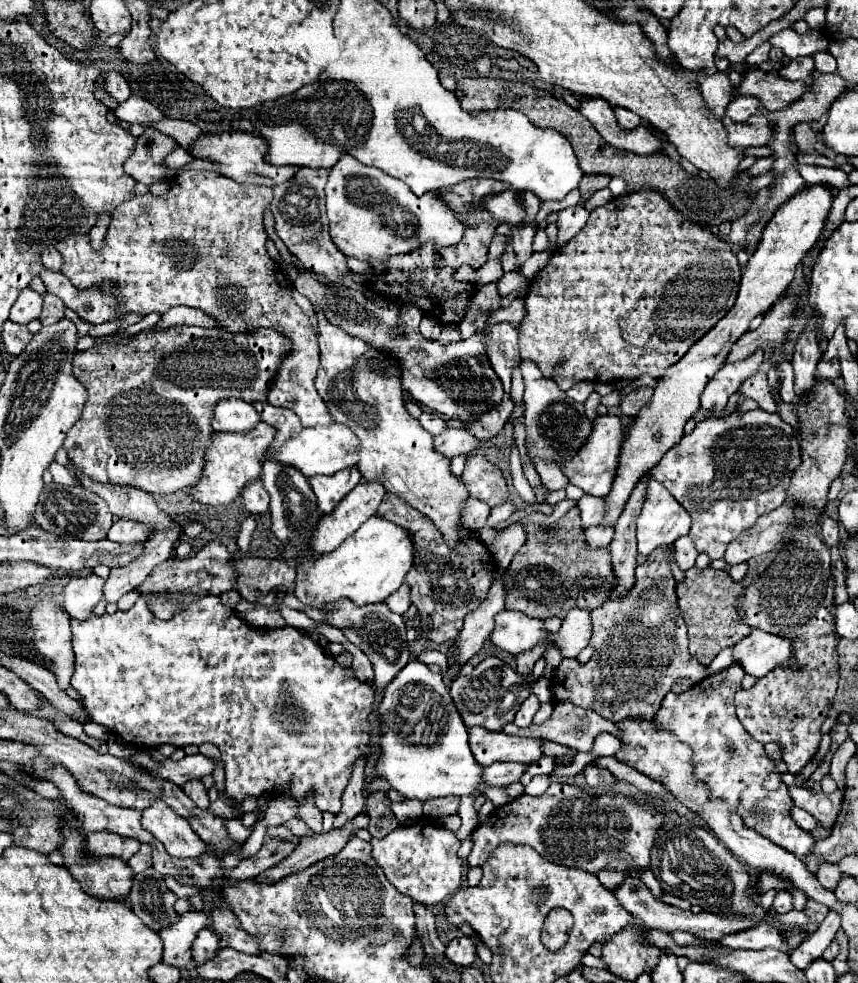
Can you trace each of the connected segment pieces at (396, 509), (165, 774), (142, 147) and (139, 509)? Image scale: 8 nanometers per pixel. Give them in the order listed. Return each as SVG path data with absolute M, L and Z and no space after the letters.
M385 492L383 502L379 504L377 516L383 516L387 520L393 520L393 524L401 524L411 532L415 540L415 566L411 572L407 572L407 586L411 588L411 604L419 612L421 628L427 628L427 622L433 620L433 628L429 628L427 638L435 644L451 642L463 628L463 618L467 612L473 612L487 596L491 588L491 574L493 564L483 560L483 556L489 556L487 548L481 544L475 532L459 528L459 536L463 536L461 548L449 548L447 542L441 538L439 530L425 520L415 508L409 508L407 502L399 500L399 496Z
M135 752L131 760L135 760L135 764L139 764L139 768L147 768L147 772L151 772L151 776L159 776L159 780L169 780L177 786L183 786L185 782L189 782L193 778L203 778L205 774L211 774L215 768L213 760L209 760L203 754L185 756L179 762L165 760L161 764L155 764L147 752Z
M145 128L145 132L137 138L135 152L125 160L123 168L127 176L141 184L155 184L165 178L169 168L163 166L167 154L173 152L177 142L153 128Z
M73 466L73 472L79 474L83 488L87 488L87 490L95 492L99 498L103 498L107 502L107 506L111 508L111 512L117 514L119 518L149 522L155 526L155 530L167 528L173 522L171 516L165 514L157 506L157 502L153 500L153 496L149 492L143 492L141 488L135 488L131 484L113 484L113 482L91 480L89 476L83 476L75 466Z

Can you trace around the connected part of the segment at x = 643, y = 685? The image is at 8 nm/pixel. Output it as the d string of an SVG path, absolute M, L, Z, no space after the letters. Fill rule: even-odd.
M669 546L671 554L665 554L663 548L655 548L643 564L637 566L637 584L623 600L607 600L603 606L591 612L593 620L593 636L591 646L595 646L595 654L587 664L579 664L577 660L563 660L551 678L553 698L569 700L581 708L591 708L599 716L609 722L621 722L625 718L651 718L657 714L663 696L671 690L677 678L691 678L699 682L707 676L707 668L701 666L687 648L687 628L679 612L675 578L671 574L669 562L673 560L673 546Z

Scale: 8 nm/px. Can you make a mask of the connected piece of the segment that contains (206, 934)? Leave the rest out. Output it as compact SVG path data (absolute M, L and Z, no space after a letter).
M203 928L193 942L195 964L205 964L211 960L211 956L215 956L215 952L219 952L219 936L209 928Z

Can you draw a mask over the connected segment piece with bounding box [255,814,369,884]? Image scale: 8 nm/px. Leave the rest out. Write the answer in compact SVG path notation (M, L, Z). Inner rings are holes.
M359 814L355 820L351 820L345 828L341 830L331 830L327 834L317 834L313 838L303 838L301 844L297 846L297 850L287 856L287 860L279 862L277 866L269 868L267 872L263 872L261 876L255 878L255 882L265 882L265 884L273 884L283 880L289 874L295 874L303 868L309 868L311 864L333 856L337 852L341 852L341 848L349 842L349 838L353 836L355 830L359 828L367 828L369 824L369 816L367 814Z

